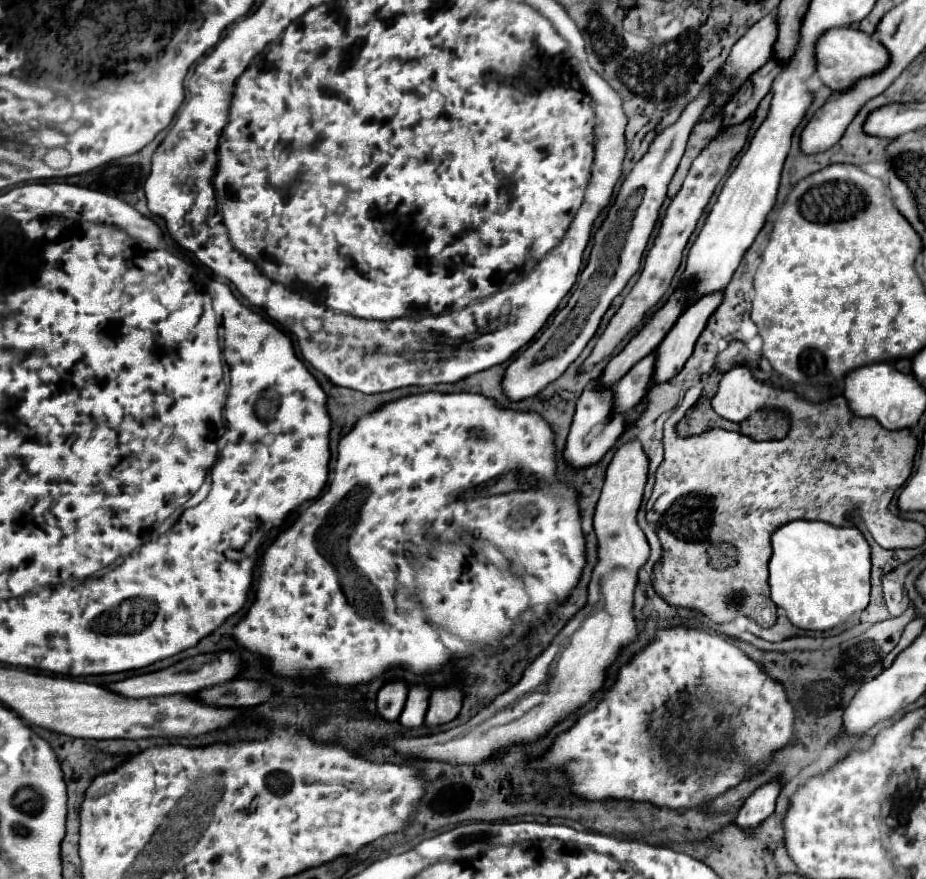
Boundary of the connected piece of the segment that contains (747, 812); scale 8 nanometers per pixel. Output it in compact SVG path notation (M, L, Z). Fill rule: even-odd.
M773 779L771 783L757 787L755 793L749 795L741 805L735 823L743 829L757 827L763 819L767 819L775 811L775 799L779 795L779 789L781 789L781 779Z

